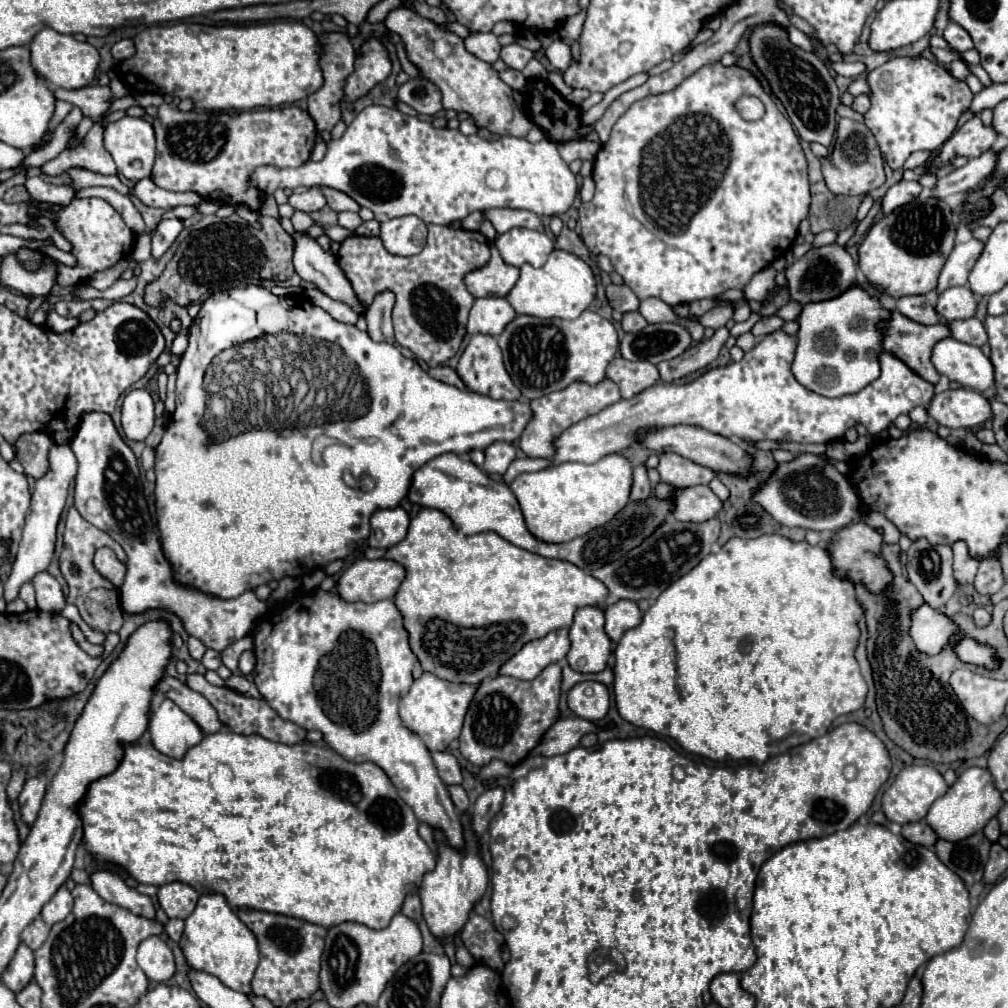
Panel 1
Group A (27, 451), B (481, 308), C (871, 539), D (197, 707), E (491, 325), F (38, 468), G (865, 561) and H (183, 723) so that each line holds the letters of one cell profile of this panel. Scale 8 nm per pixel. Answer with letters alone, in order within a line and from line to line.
A F
B E
C G
D
H

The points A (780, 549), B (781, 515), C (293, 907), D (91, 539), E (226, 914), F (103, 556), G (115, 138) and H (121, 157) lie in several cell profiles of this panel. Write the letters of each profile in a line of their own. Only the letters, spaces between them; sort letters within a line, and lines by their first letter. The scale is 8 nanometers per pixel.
A
B
C
D
E
F
G H

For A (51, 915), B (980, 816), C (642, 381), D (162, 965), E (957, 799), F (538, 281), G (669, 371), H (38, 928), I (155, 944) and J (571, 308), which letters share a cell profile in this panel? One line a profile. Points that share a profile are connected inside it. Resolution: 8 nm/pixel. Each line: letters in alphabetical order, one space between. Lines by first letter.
A
B E
C
D I
F J
G
H

